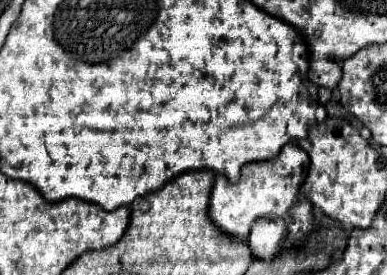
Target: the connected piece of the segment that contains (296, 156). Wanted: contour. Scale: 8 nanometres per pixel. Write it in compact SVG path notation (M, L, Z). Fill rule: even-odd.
M289 144L283 146L283 150L271 160L245 164L241 170L239 184L231 184L227 178L217 174L213 184L213 194L209 198L209 218L213 218L213 222L217 222L221 230L225 230L225 234L229 234L231 238L241 238L241 242L247 244L253 222L257 218L273 220L273 200L277 200L277 196L285 196L287 188L297 190L297 186L301 186L305 179L304 168L309 166L309 162L305 150L301 150L295 144Z

